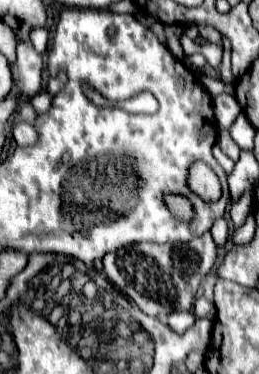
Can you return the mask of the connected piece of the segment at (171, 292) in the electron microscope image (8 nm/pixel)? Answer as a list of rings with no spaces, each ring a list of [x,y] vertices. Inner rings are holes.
[[[210,233],[188,243],[132,243],[110,251],[104,257],[104,271],[108,279],[132,299],[146,315],[162,317],[172,311],[190,311],[200,281],[208,275],[216,261],[216,243]]]

